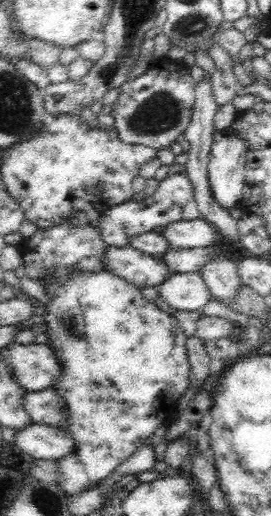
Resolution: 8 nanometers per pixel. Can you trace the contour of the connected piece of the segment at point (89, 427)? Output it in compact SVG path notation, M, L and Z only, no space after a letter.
M106 270L100 272L69 272L60 277L48 277L48 281L40 281L42 288L44 288L47 301L42 304L46 311L42 315L45 326L44 333L47 335L46 344L52 347L52 352L56 354L58 362L60 362L60 377L56 383L52 383L50 387L58 392L58 396L65 401L68 409L68 415L64 421L60 421L60 430L64 430L66 434L70 435L72 442L74 442L74 449L56 459L56 483L62 488L62 492L66 494L68 499L85 492L94 487L98 482L102 481L107 475L110 475L116 467L123 461L126 461L140 445L146 443L146 439L154 433L158 425L168 424L172 416L176 413L177 401L186 393L190 383L191 363L188 362L188 354L186 349L187 335L182 331L178 320L170 316L170 314L160 310L156 304L150 303L142 296L141 289L134 284L128 283L125 279L118 277Z

